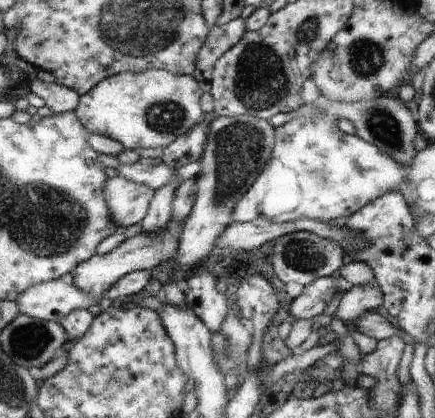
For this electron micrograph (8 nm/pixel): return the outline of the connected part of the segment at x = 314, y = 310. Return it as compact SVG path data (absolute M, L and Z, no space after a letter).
M338 275L321 277L304 288L302 293L292 301L288 321L292 319L312 319L326 312L329 301L341 289Z

